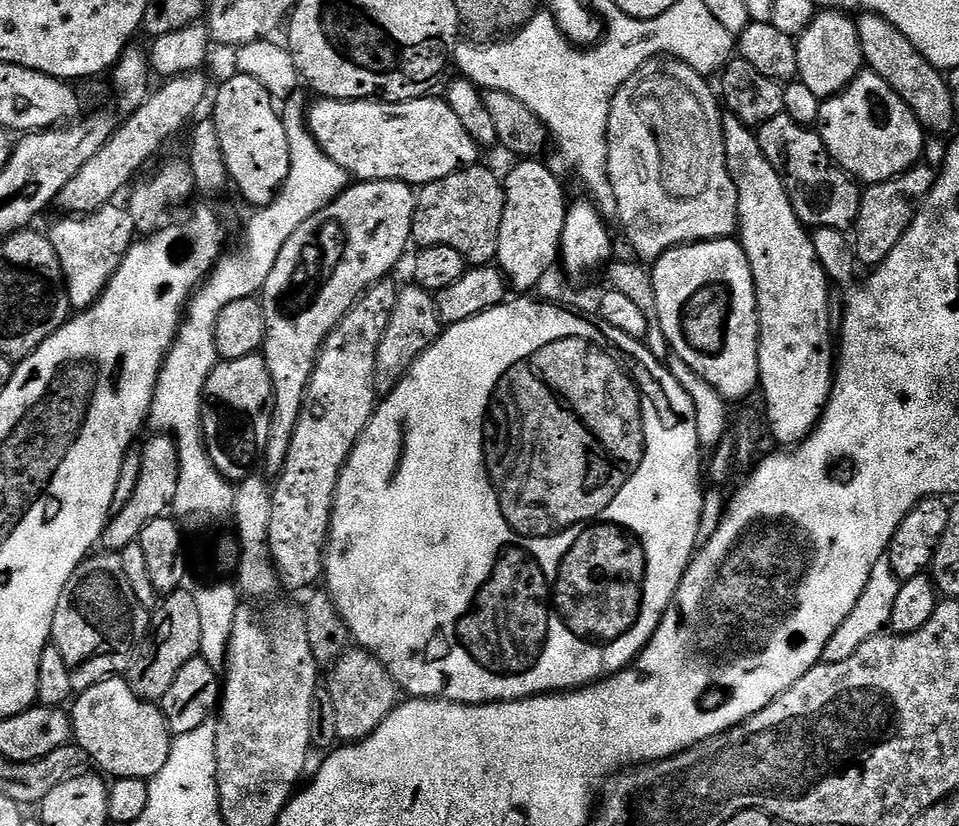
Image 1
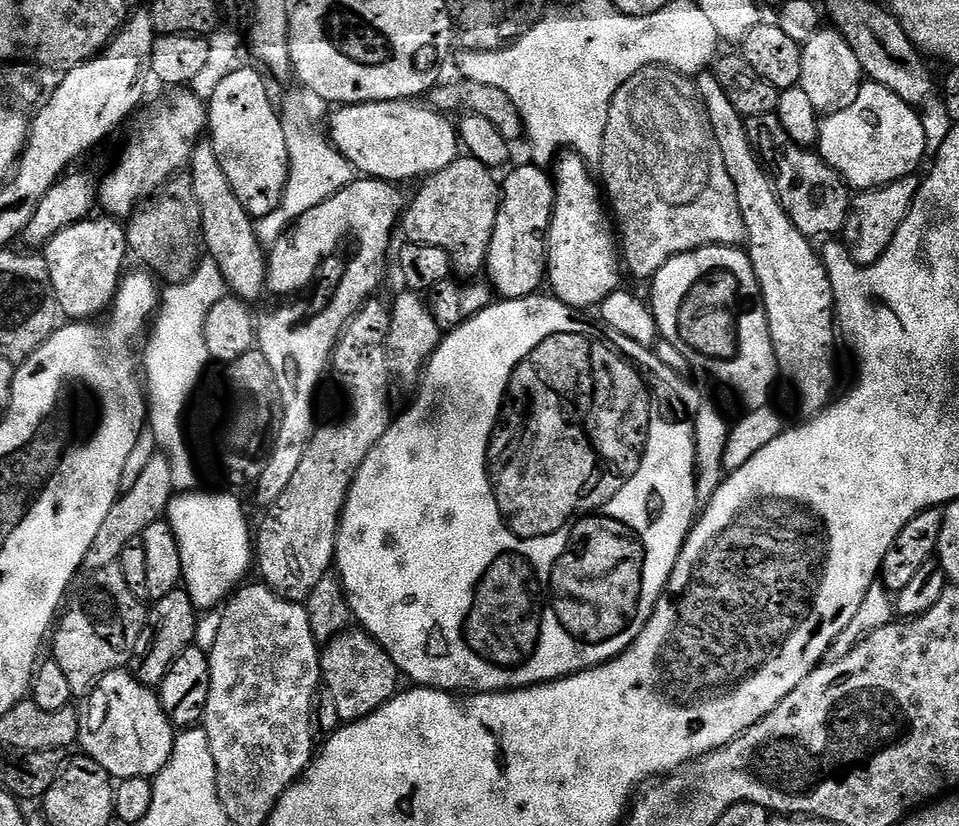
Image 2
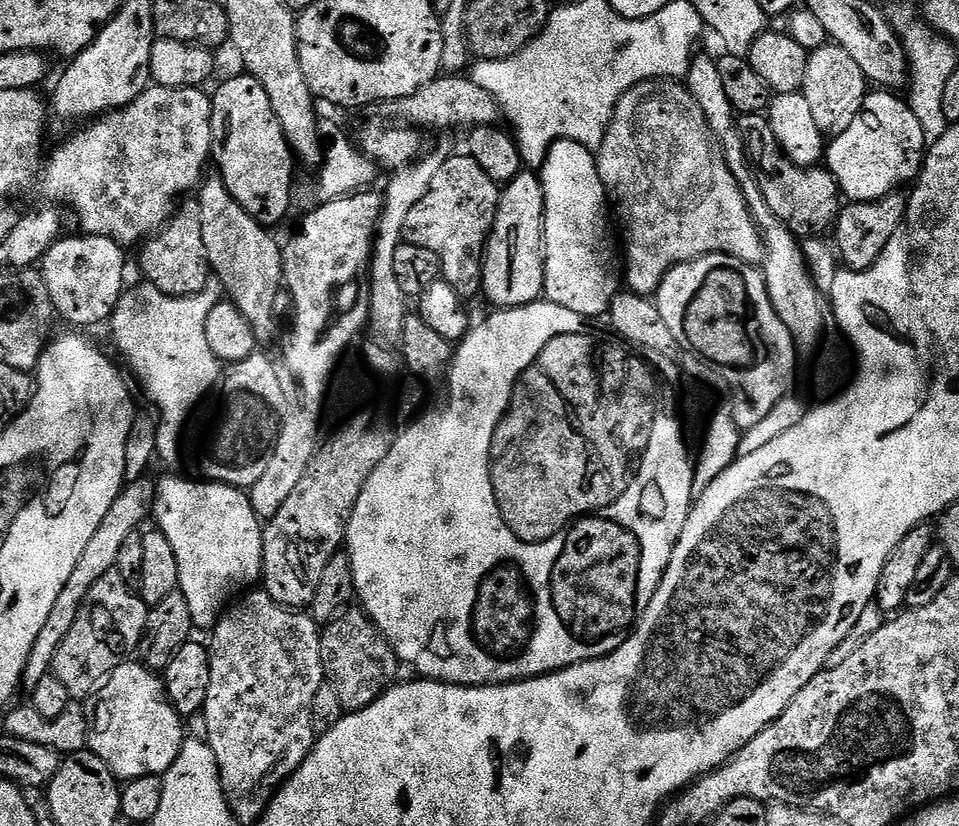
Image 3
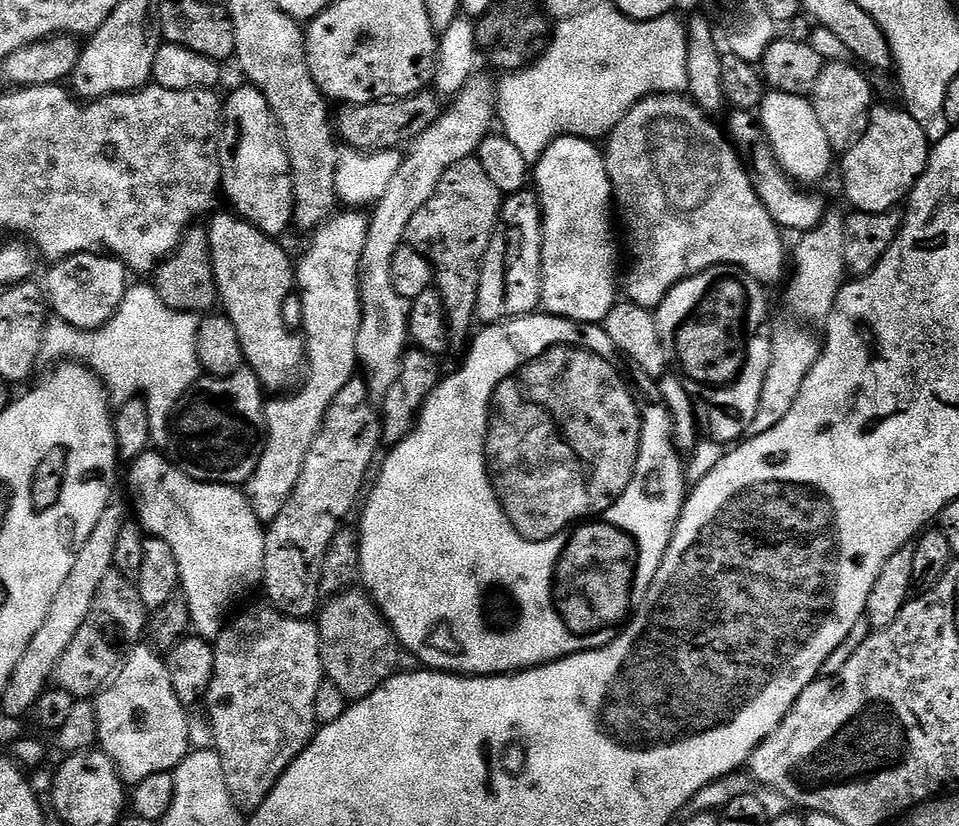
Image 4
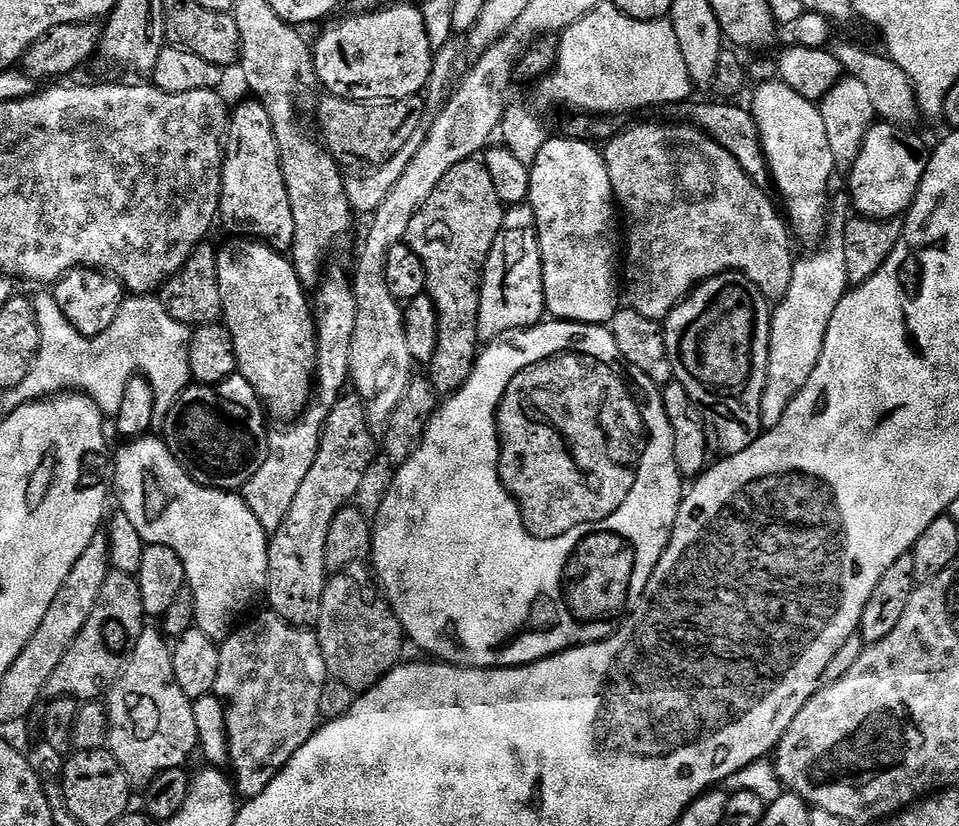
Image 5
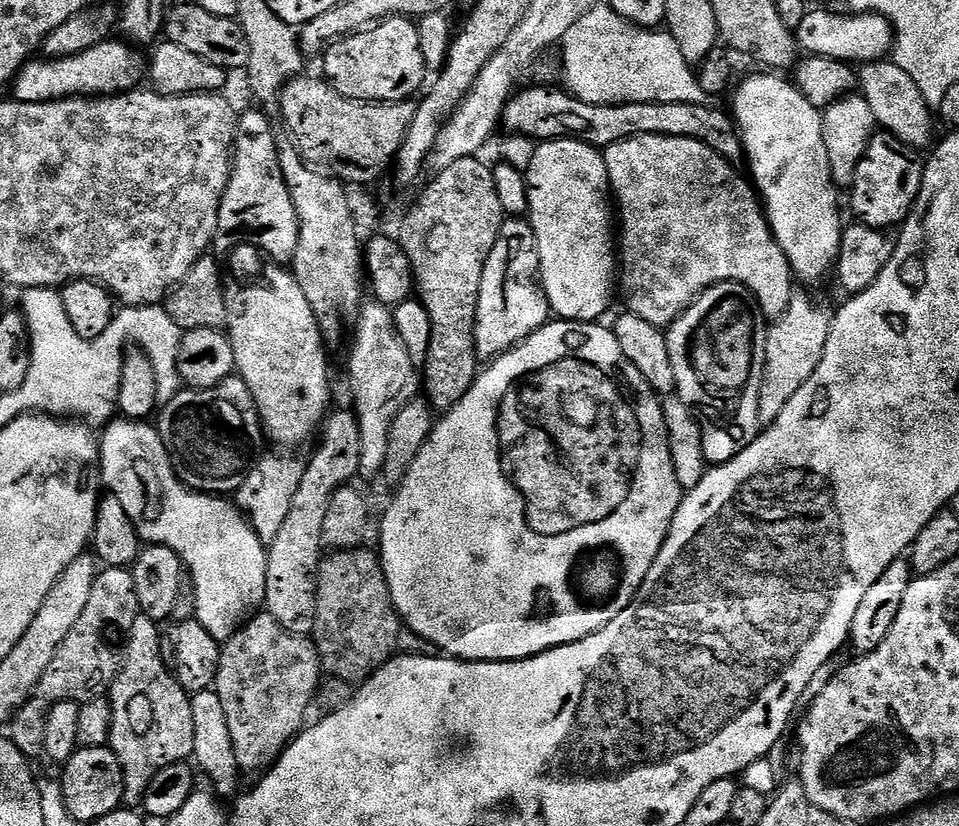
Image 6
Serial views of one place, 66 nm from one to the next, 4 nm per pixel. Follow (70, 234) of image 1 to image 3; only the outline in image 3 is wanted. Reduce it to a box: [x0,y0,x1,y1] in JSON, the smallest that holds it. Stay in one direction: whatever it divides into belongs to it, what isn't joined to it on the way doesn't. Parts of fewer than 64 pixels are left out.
[39,235,126,328]

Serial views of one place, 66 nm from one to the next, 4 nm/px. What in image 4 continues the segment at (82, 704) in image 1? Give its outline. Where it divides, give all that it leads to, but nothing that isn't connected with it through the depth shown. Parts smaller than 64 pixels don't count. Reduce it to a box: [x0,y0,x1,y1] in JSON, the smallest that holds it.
[94,642,193,785]

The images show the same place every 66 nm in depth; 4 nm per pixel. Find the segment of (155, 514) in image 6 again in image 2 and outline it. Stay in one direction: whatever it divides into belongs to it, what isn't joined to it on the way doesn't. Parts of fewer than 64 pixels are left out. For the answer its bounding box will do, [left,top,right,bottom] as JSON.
[166,490,254,610]

